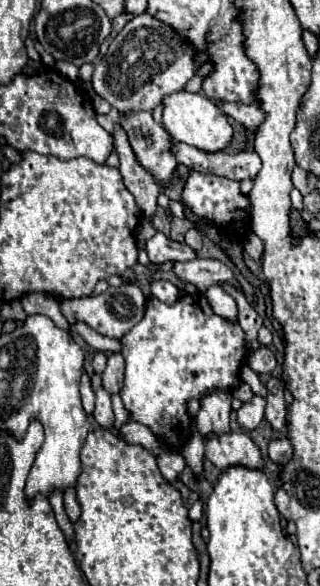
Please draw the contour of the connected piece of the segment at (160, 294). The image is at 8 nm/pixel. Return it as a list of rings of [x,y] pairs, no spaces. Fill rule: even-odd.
[[[152,281],[152,295],[168,305],[172,305],[180,297],[180,289],[174,287],[170,281]]]

